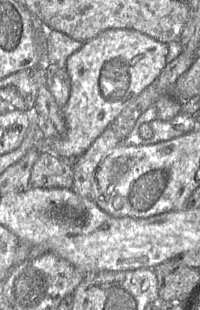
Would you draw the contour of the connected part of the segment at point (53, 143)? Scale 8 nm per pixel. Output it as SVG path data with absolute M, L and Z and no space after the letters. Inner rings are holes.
M108 29L83 43L66 62L70 77L70 95L62 108L65 132L59 137L44 138L44 149L58 157L72 161L84 153L94 140L116 119L122 110L149 86L166 66L168 45L136 30Z

